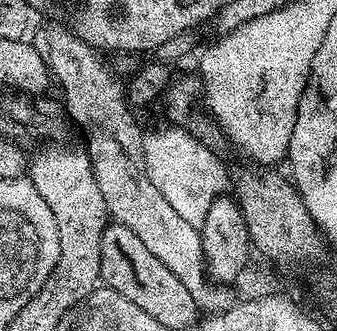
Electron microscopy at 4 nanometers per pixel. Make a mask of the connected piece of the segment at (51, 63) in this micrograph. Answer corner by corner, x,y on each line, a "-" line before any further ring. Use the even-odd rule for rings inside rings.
54,27
50,31
50,40
47,41
45,50
48,52
48,66
52,72
53,78
62,86
62,95
66,98
64,104
69,118
77,121
86,129
89,136
90,147
88,154
90,156
90,166
94,168
96,185
100,185
100,193
104,193
104,201
109,218
113,222
120,223
132,229
140,241
152,252
158,260
169,269
175,277
183,283
184,289
192,293
192,301
196,301
199,312
202,313
221,313
230,310
236,302
236,296
233,295
231,288
226,285
219,285
210,277
210,272
206,270
206,258
204,257
204,245
202,244
202,232
194,227
156,189
152,177
146,168
146,135
142,127
138,124
138,119
132,107
127,102
124,94
123,84
118,84
116,76
110,72
110,67
105,63
103,52
93,46
88,41
84,41
78,36
78,32
66,27

